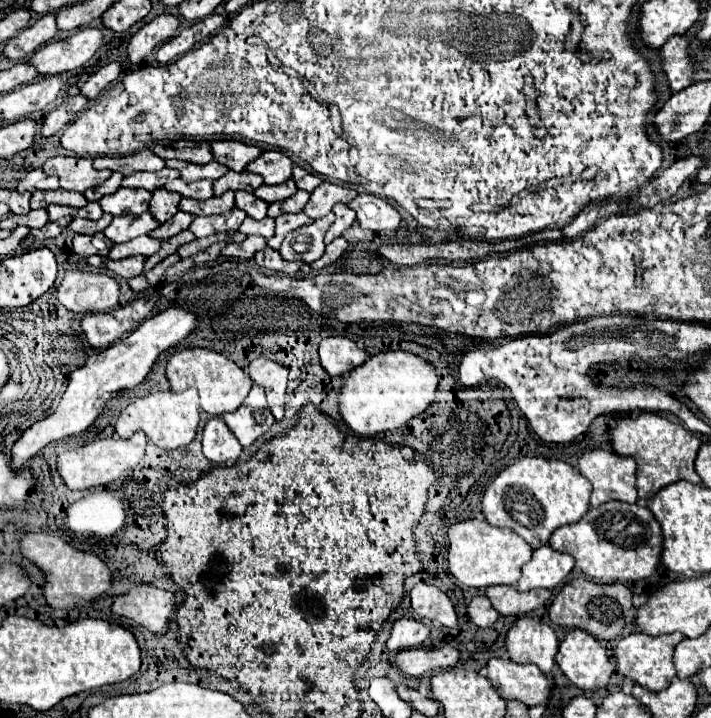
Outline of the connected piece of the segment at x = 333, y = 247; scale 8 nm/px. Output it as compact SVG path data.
M337 237L335 241L331 241L331 243L327 245L325 255L323 255L321 259L317 259L315 263L311 263L311 267L313 267L315 271L319 271L319 269L323 269L323 267L327 267L327 265L335 263L335 261L343 255L343 251L347 249L347 245L349 245L349 243L347 243L343 237Z

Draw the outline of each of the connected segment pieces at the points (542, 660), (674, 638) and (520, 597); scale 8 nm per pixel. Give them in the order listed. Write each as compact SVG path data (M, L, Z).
M521 617L507 633L505 647L511 661L533 663L545 675L551 673L555 665L555 653L559 647L555 631L541 619Z
M631 633L631 635L623 637L615 649L619 673L633 679L639 685L643 685L649 691L663 691L671 683L671 679L675 677L673 649L681 639L683 639L681 633L657 635L657 637L651 637L647 633Z
M493 585L485 589L485 595L493 603L495 611L501 615L525 615L529 611L535 611L543 607L551 591L549 589L535 589L529 593L519 593L515 587L509 585Z

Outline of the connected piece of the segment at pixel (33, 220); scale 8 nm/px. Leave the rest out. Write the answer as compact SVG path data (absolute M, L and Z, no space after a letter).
M37 209L37 211L31 211L31 213L23 215L23 217L15 217L15 221L17 221L17 225L27 225L31 229L39 229L39 227L47 225L49 217L47 217L45 209Z

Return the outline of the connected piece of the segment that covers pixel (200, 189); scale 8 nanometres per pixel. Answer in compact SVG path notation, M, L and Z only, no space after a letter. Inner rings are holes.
M173 179L165 185L169 191L177 191L183 197L193 197L193 199L209 199L213 195L213 181L179 181Z

